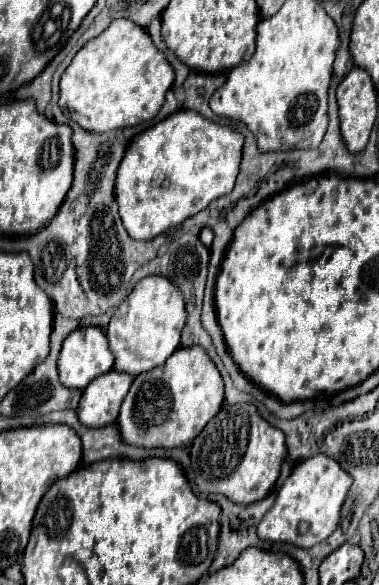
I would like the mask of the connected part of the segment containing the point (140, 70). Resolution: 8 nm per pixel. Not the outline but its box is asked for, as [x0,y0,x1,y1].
[59,20,175,132]

